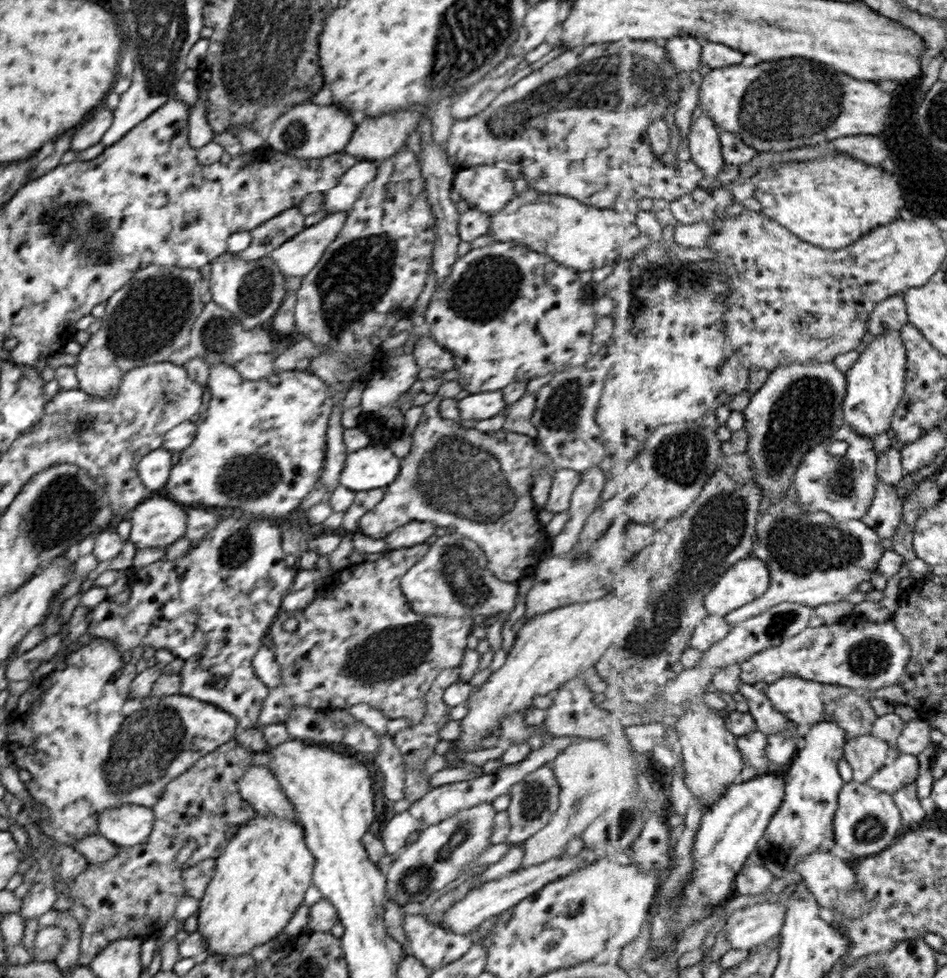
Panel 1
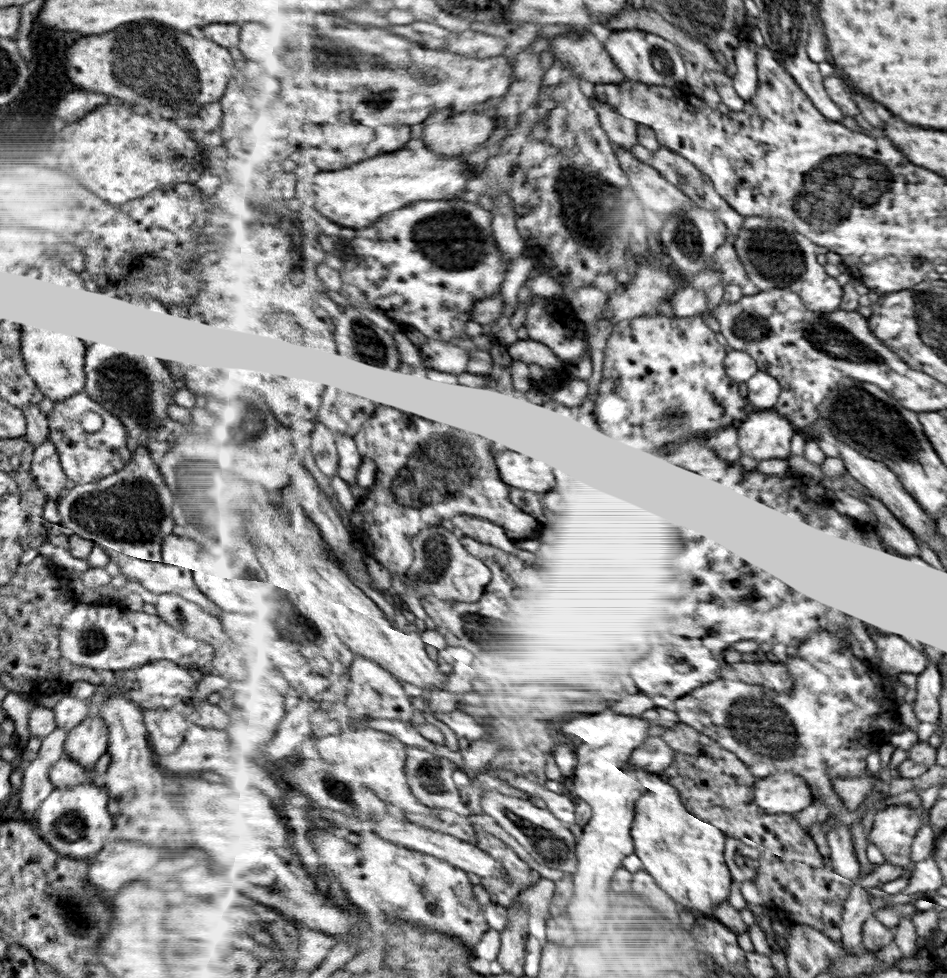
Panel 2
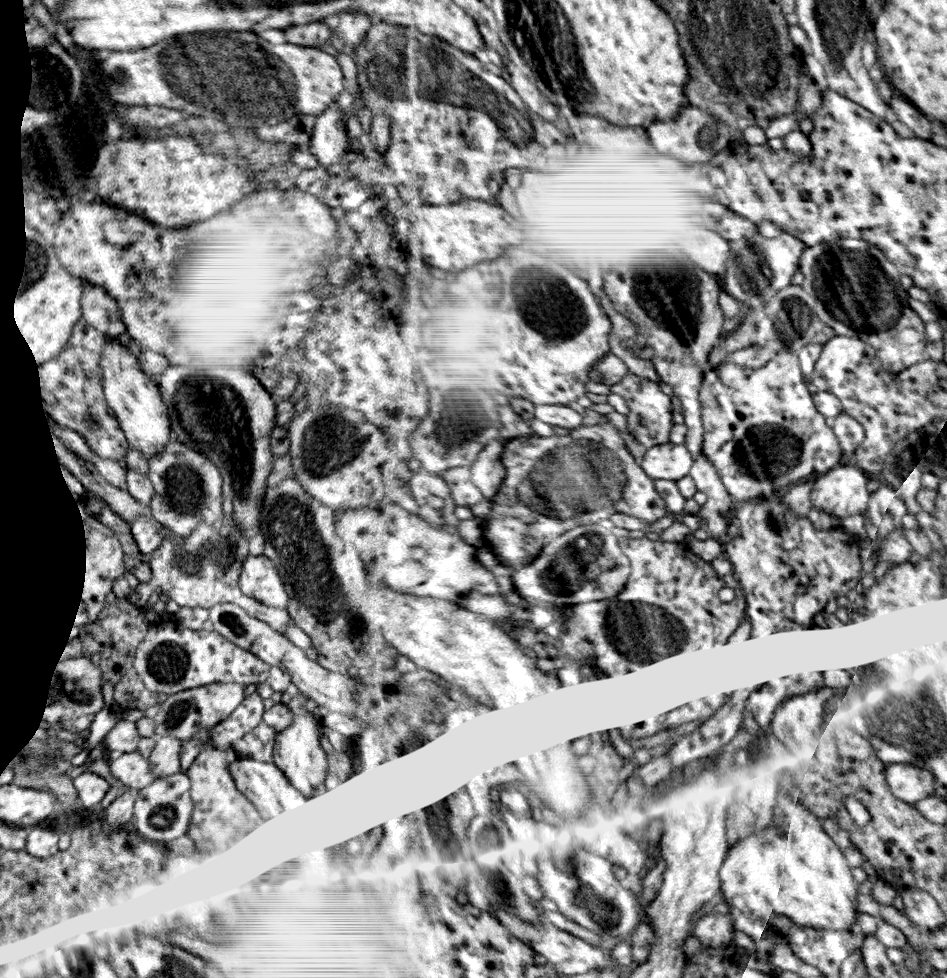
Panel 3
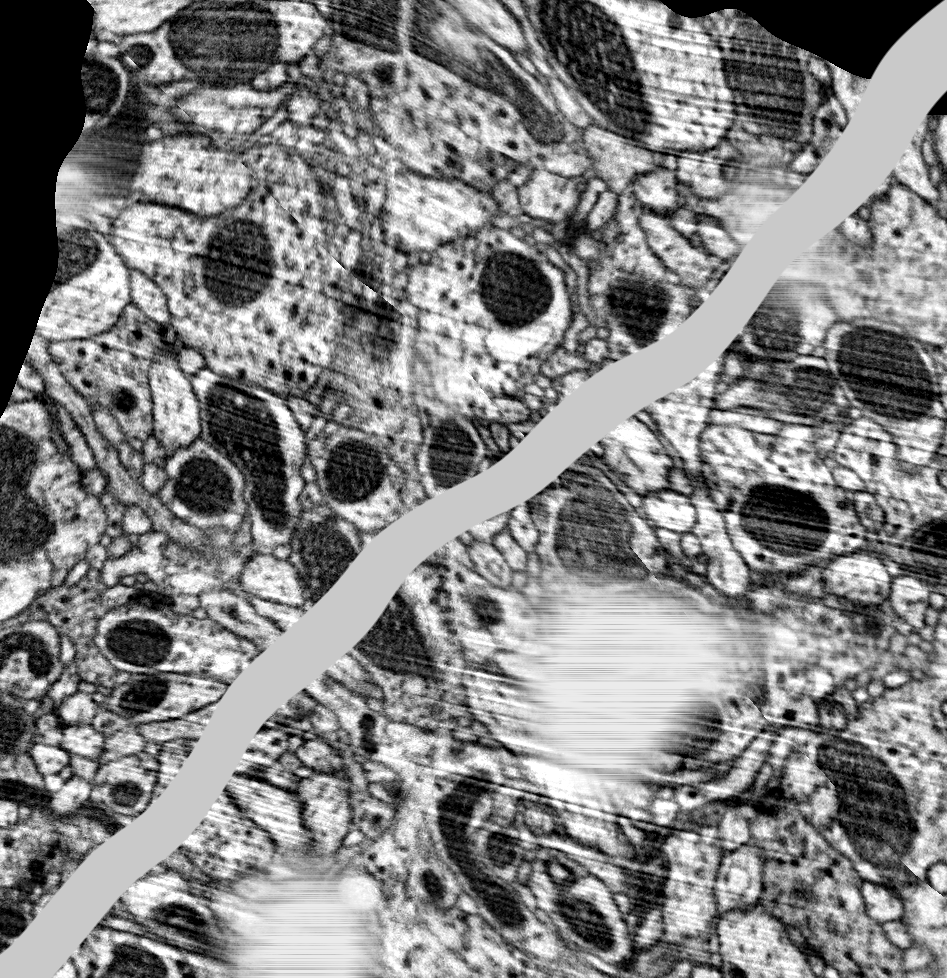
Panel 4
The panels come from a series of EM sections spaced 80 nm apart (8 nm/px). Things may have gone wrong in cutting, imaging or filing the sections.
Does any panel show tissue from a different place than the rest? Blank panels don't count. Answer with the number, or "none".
none

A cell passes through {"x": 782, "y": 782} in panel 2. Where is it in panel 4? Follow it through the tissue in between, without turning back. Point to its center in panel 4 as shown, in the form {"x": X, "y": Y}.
{"x": 883, "y": 904}

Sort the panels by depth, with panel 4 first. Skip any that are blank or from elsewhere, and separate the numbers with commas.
4, 3, 1, 2

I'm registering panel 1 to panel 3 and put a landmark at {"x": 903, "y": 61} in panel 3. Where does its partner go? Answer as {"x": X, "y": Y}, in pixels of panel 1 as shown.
{"x": 93, "y": 80}

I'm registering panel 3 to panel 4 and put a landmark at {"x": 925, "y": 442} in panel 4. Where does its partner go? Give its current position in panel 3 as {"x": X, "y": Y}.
{"x": 900, "y": 355}

